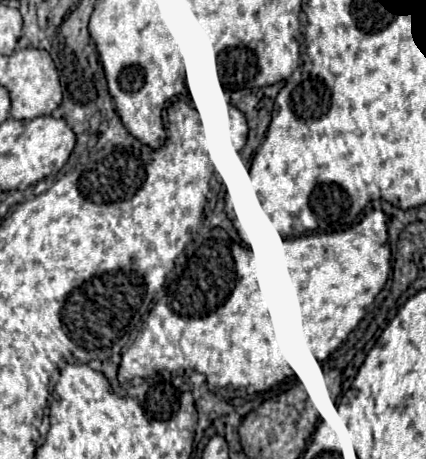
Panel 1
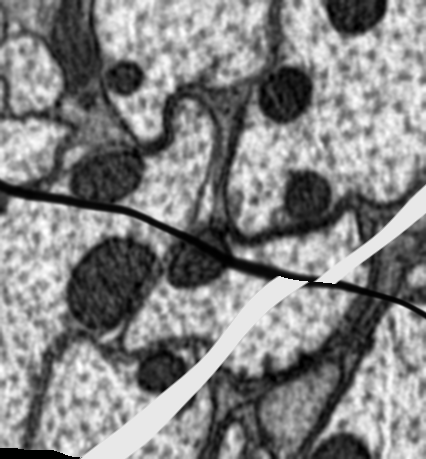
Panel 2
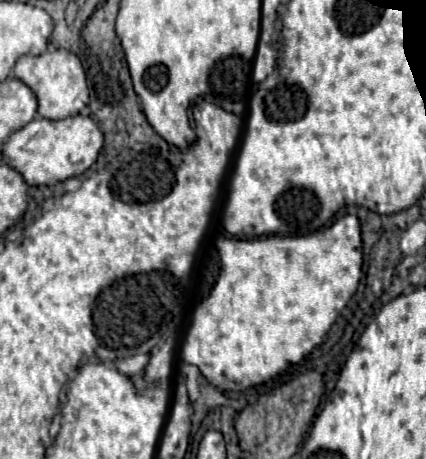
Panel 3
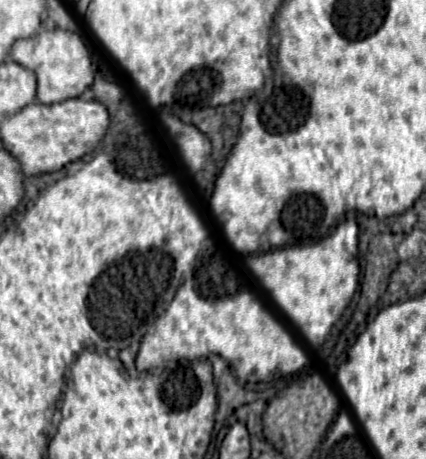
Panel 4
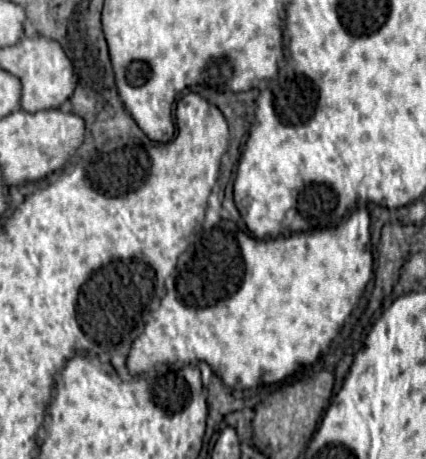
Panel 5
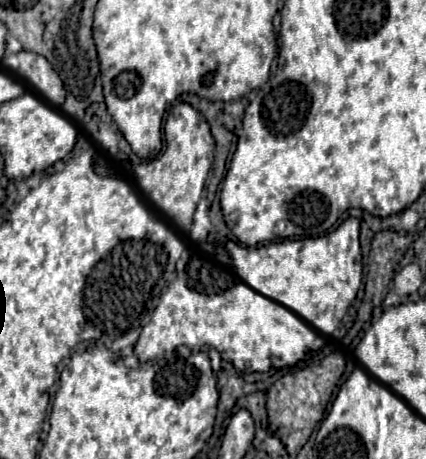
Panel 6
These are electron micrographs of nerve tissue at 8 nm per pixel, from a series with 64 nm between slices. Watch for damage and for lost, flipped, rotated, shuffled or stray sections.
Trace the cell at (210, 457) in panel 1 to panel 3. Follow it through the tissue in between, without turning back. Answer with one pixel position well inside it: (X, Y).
(212, 453)

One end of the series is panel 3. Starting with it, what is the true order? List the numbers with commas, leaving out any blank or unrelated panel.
3, 1, 4, 5, 6, 2

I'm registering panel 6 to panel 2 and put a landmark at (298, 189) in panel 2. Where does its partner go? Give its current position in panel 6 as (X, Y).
(299, 201)

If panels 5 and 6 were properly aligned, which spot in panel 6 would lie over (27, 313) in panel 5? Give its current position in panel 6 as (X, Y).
(32, 306)

